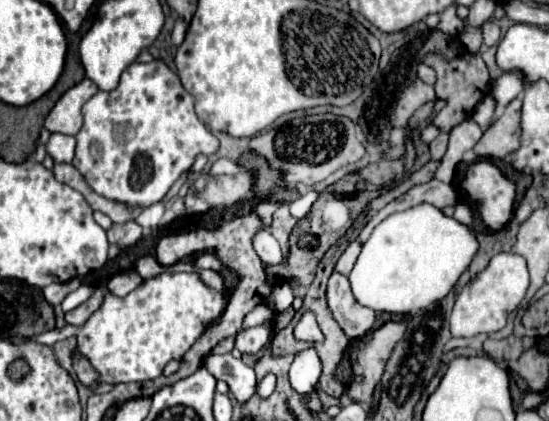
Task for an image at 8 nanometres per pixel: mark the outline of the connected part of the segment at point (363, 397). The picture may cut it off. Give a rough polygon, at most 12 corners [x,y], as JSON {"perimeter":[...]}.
{"perimeter":[[387,322],[365,338],[347,390],[355,402],[371,402],[385,364],[405,336],[403,322]]}

